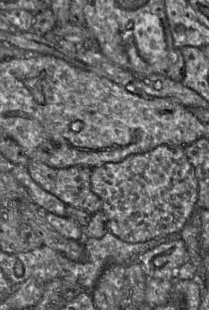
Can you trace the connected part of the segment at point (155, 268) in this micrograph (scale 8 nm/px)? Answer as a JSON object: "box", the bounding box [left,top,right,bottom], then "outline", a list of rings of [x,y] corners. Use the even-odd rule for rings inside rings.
{"box":[136,237,188,281],"outline":[[[177,237],[139,254],[136,260],[145,276],[174,281],[176,270],[188,260],[188,252],[182,239]]]}

